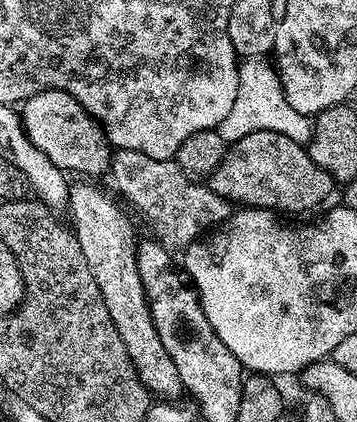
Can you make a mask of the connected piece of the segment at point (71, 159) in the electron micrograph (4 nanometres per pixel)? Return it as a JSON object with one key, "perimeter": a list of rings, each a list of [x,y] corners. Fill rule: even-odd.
{"perimeter":[[[56,89],[41,91],[22,102],[21,120],[33,147],[41,150],[58,169],[83,173],[79,175],[106,174],[110,170],[113,146],[103,126],[73,95]]]}

